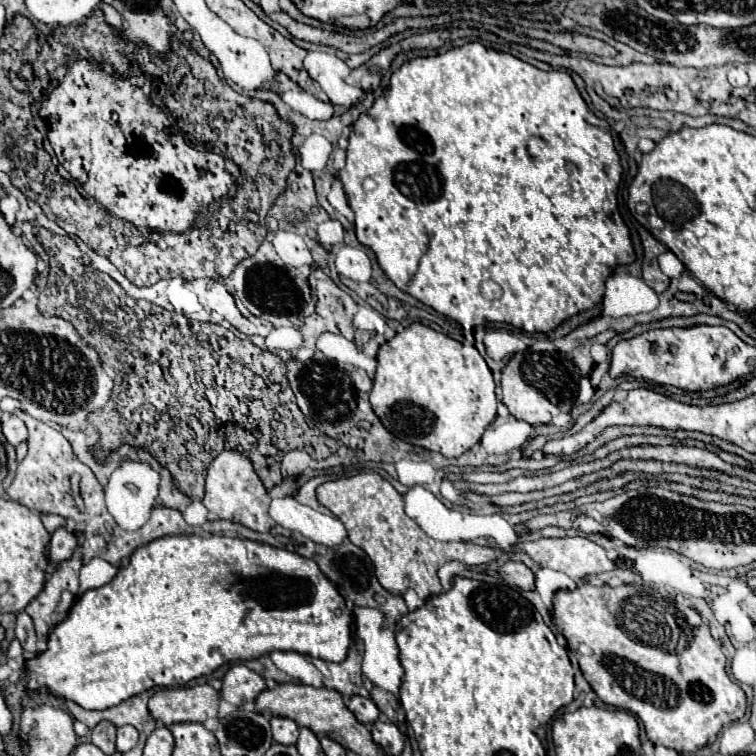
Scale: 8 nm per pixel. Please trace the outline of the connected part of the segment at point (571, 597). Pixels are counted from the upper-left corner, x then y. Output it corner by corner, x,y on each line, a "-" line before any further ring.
581,584
575,590
559,590
553,600
553,612
567,638
569,650
575,654
585,680
601,702
639,716
645,724
647,738
653,744
673,748
679,754
691,754
707,742
715,742
725,724
739,720
745,714
747,700
741,686
727,676
727,658
721,652
721,646
713,640
709,626
687,606
685,598
665,592
665,588
641,590
639,586
611,588
607,584

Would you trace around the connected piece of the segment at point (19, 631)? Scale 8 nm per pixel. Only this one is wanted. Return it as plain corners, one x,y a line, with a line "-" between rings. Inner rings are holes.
25,612
17,614
17,626
15,626
15,638
21,642
25,658
33,658
37,654
35,648
35,628
33,628
33,620
31,616
27,616

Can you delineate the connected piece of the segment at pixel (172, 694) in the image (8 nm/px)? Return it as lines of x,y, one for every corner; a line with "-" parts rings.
207,684
157,690
149,698
151,716
165,726
177,722
205,722
217,716
219,692

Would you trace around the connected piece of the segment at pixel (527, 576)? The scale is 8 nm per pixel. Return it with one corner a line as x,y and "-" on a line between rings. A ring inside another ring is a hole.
507,560
505,566
499,570
499,574
511,586
519,586
523,590
535,590
535,574
523,562

